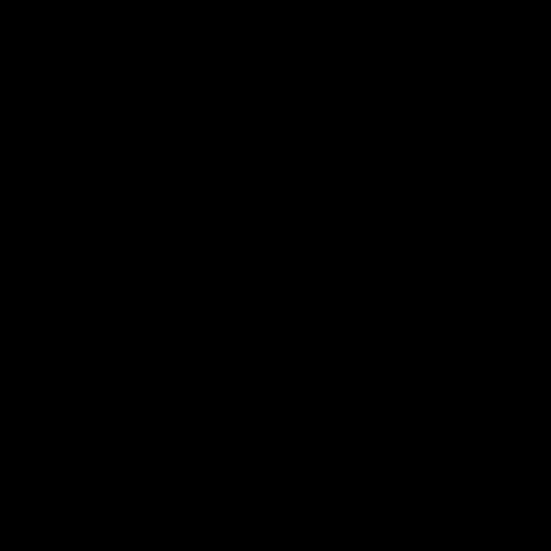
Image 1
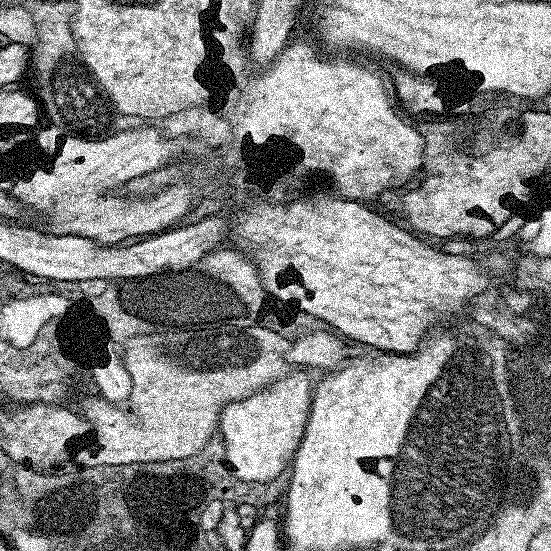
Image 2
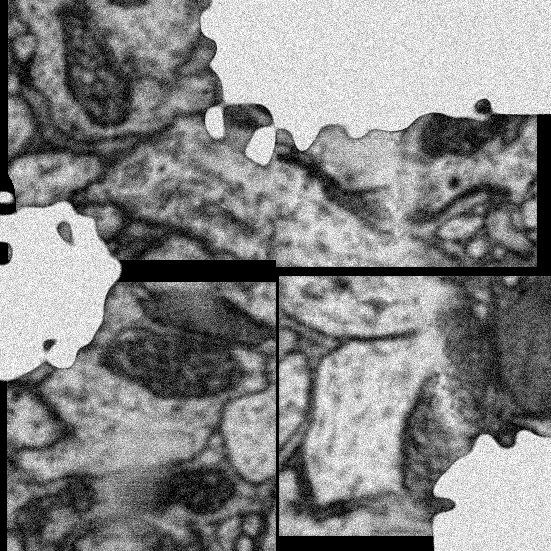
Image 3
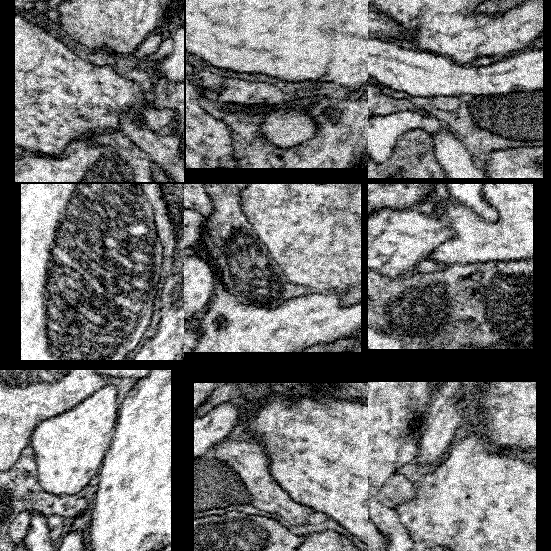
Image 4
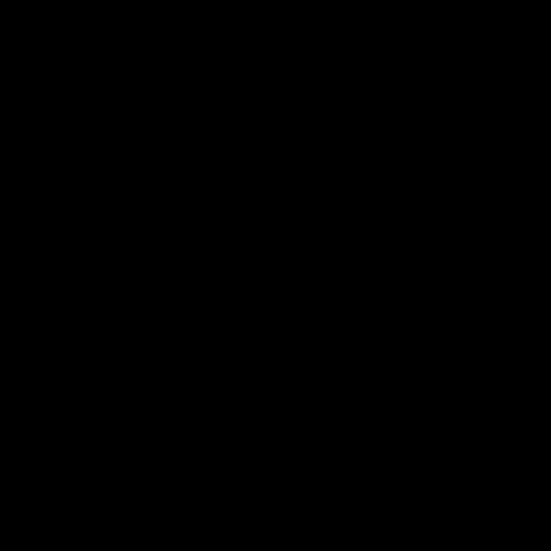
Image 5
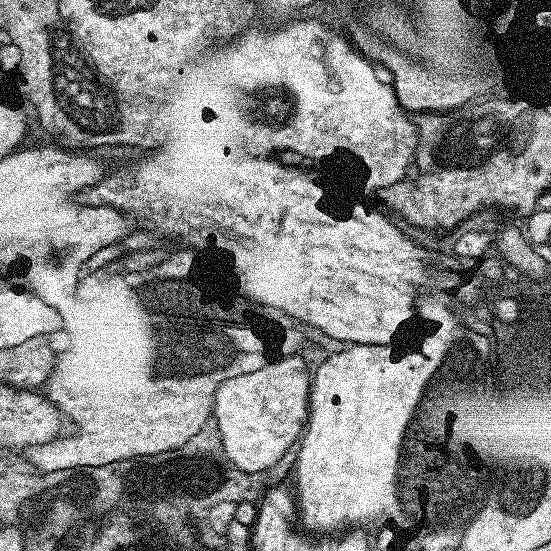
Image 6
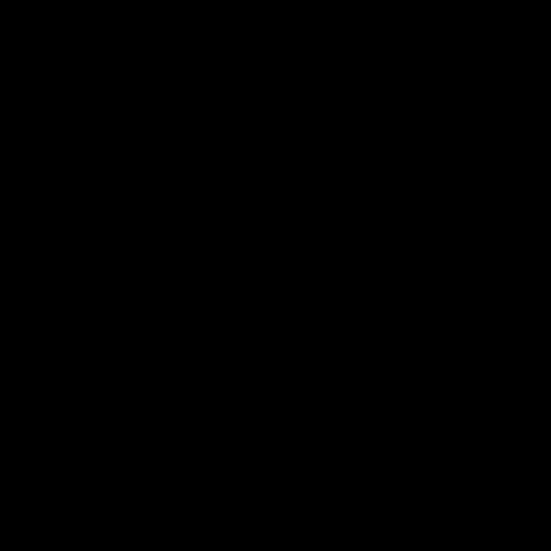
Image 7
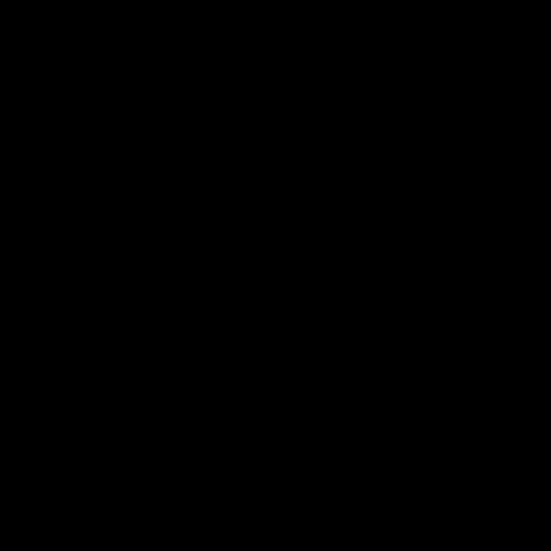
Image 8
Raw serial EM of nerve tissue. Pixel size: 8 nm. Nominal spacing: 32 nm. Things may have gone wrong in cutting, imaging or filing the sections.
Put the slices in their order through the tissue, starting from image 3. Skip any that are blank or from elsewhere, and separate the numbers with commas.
3, 6, 2, 4

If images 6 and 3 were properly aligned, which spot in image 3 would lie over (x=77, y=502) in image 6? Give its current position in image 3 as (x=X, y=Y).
(x=76, y=512)

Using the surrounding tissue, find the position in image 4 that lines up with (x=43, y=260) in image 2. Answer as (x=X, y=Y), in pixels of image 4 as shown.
(x=401, y=75)

